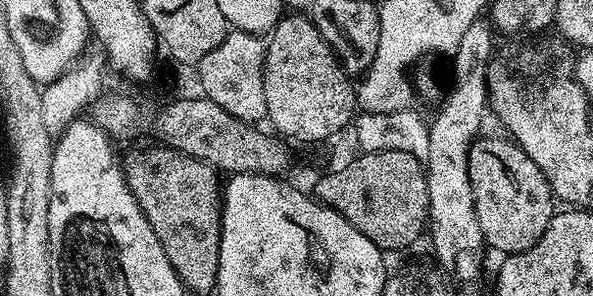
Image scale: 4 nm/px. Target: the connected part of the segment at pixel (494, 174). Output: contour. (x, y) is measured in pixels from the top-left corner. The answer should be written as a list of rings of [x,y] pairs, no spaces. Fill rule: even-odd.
[[[498,135],[479,137],[470,144],[468,153],[468,181],[472,181],[472,197],[476,205],[476,221],[480,221],[480,233],[484,233],[484,241],[487,248],[502,251],[503,256],[515,255],[521,251],[532,249],[540,237],[544,237],[544,229],[552,221],[556,213],[556,200],[554,192],[550,190],[550,182],[544,177],[544,173],[524,153],[524,149],[518,146],[513,139]]]

